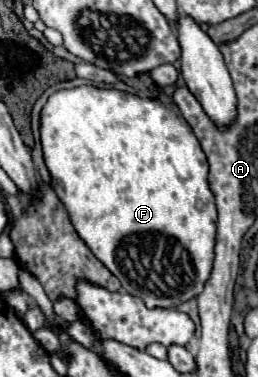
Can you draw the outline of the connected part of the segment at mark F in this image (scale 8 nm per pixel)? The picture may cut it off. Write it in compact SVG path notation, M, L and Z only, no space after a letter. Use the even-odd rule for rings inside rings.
M79 86L73 90L55 92L41 110L41 146L45 164L51 174L51 186L59 196L59 200L63 202L63 206L67 208L77 234L85 240L91 252L103 262L103 266L119 278L127 294L141 298L147 308L177 308L179 304L189 302L203 292L203 286L213 270L213 258L215 258L217 206L215 206L215 194L211 192L209 186L209 162L191 126L185 122L185 118L179 114L179 108L171 100L139 98L115 88L95 88L95 86Z

